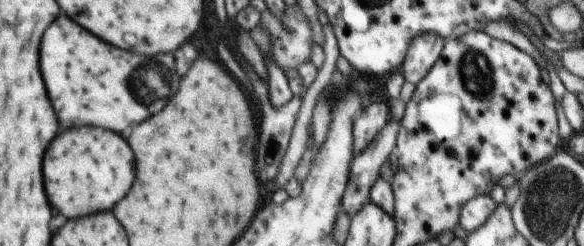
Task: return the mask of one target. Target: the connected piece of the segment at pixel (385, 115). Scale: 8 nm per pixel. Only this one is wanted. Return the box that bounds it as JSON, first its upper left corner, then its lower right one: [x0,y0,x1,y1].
[352,102,391,155]

